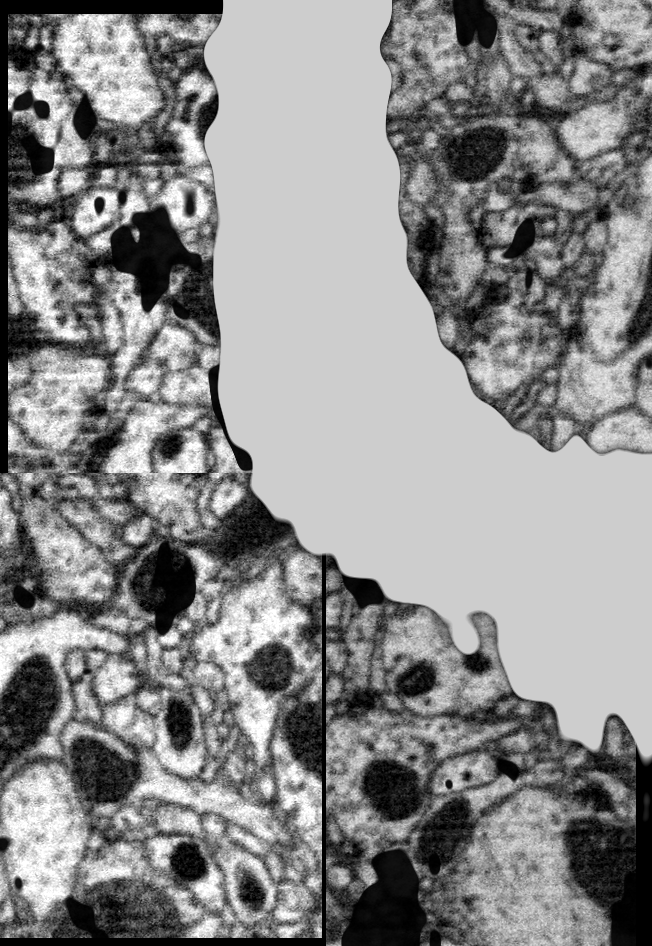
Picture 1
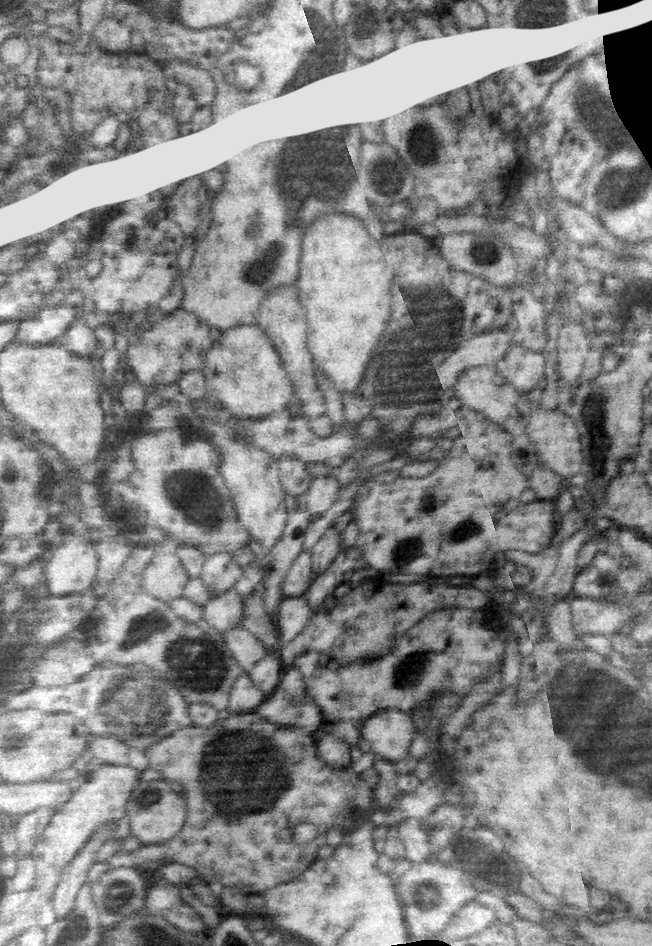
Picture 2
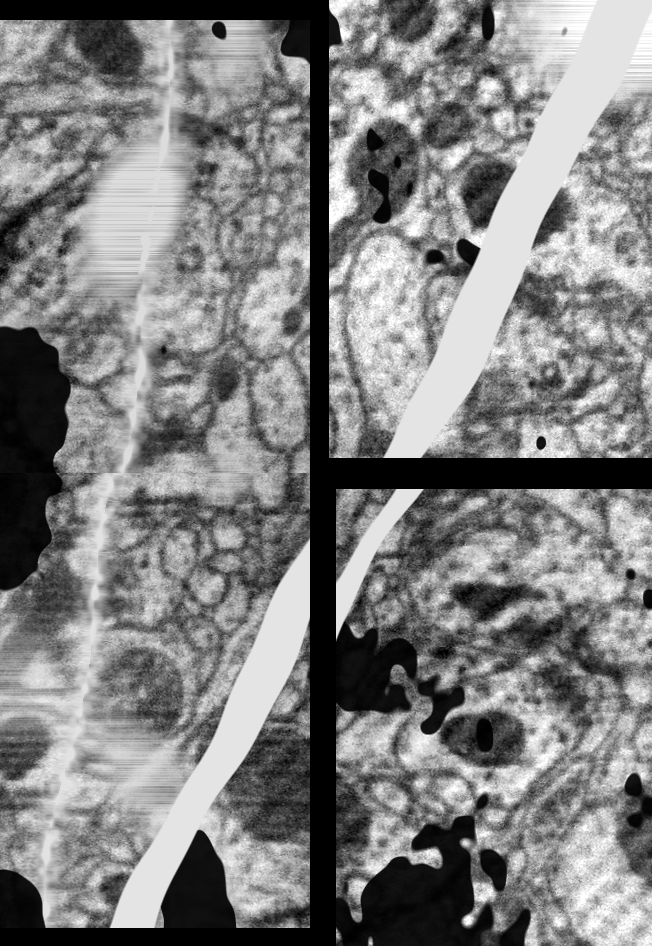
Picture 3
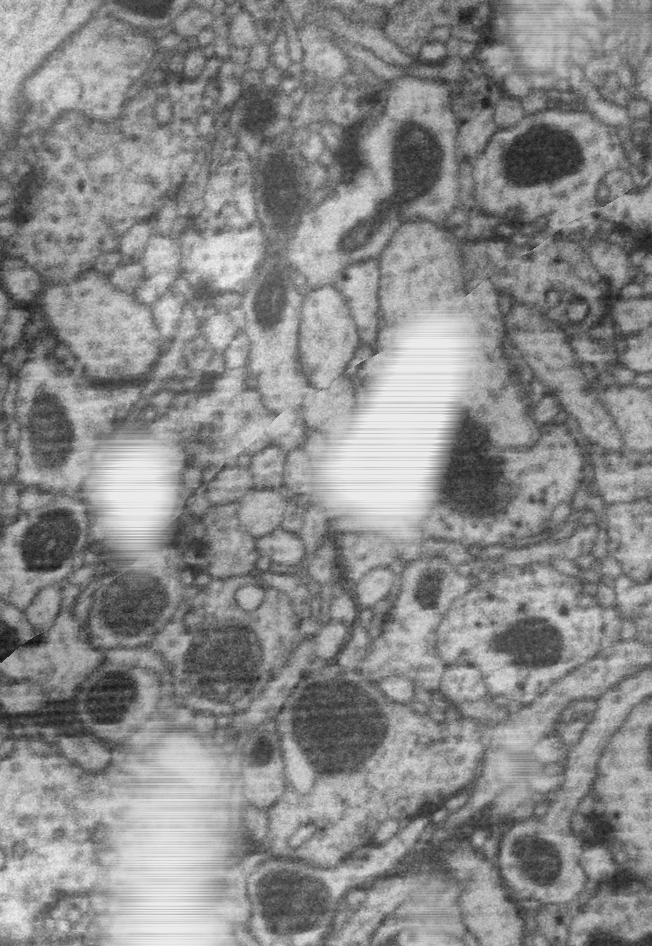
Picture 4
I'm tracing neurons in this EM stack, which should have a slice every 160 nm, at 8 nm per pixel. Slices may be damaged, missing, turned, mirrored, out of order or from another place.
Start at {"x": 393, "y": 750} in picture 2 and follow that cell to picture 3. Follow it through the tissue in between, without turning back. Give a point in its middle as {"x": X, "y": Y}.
{"x": 456, "y": 793}

